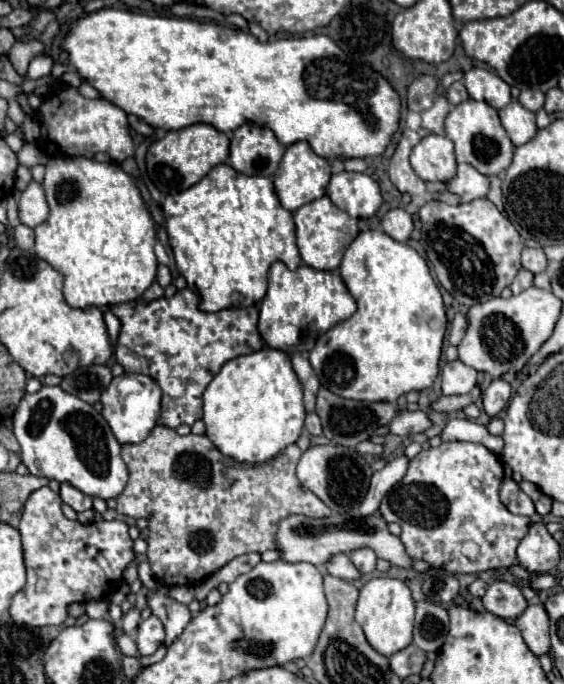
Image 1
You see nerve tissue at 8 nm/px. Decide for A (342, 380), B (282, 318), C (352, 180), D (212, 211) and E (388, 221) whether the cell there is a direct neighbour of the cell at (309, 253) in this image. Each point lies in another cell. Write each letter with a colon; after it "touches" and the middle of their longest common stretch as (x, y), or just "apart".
A: touches (346, 249)
B: touches (319, 269)
C: touches (341, 209)
D: touches (296, 239)
E: apart

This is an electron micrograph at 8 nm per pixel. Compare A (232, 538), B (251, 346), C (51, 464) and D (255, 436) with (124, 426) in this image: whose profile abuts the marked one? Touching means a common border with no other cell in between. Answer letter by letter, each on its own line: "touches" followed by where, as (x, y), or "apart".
A: touches (143, 439)
B: touches (161, 395)
C: touches (110, 429)
D: apart

